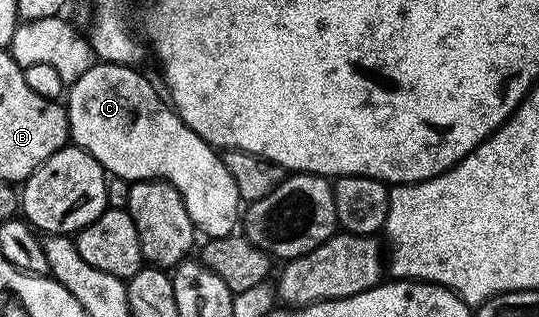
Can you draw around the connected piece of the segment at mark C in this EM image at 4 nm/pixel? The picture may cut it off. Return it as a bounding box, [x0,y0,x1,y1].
[65,61,241,224]

